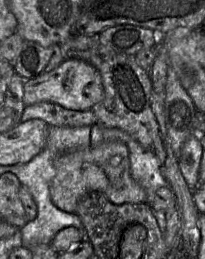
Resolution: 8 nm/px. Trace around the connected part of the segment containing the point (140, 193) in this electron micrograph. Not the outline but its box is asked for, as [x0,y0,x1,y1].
[50,142,147,213]

